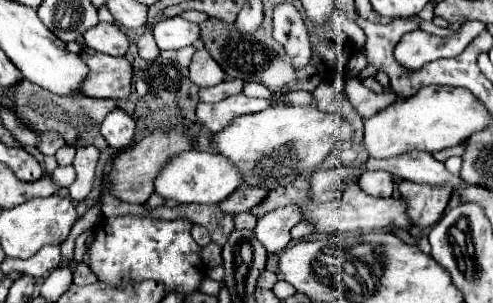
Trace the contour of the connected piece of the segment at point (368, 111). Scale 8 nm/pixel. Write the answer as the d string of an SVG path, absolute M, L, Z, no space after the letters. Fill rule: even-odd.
M356 77L350 79L348 83L348 89L346 89L346 97L352 105L352 109L362 117L362 119L368 119L372 117L376 111L382 111L384 107L392 105L398 97L394 91L384 91L384 93L372 93L368 91Z

